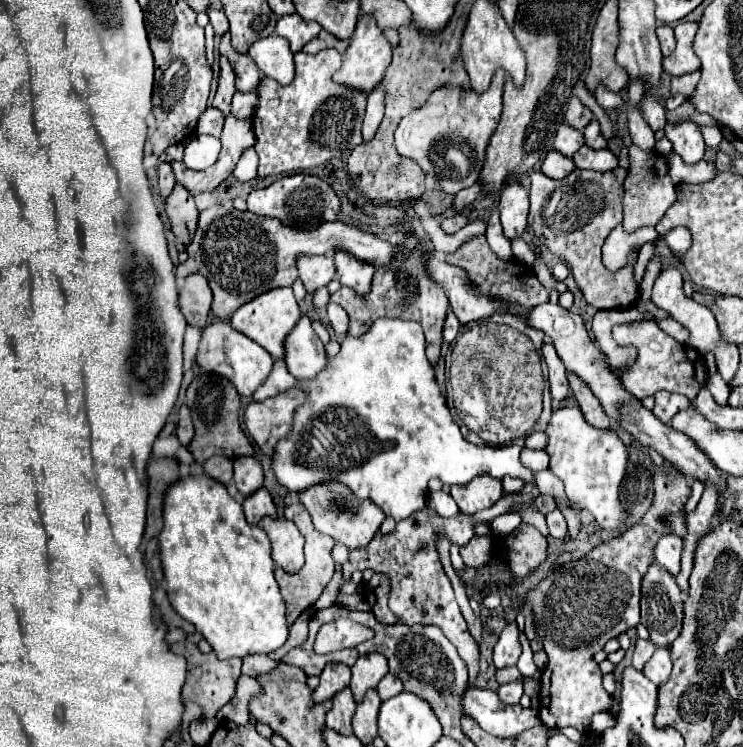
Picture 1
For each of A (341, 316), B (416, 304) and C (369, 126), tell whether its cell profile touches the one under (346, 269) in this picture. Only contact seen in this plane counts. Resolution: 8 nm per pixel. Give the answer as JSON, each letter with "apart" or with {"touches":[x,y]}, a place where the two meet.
{"A":"apart","B":{"touches":[359,293]},"C":"apart"}

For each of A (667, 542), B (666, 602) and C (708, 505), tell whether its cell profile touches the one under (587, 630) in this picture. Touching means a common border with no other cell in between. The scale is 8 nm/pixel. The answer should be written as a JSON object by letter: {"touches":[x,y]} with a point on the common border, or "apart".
{"A":{"touches":[660,538]},"B":{"touches":[640,591]},"C":{"touches":[683,526]}}

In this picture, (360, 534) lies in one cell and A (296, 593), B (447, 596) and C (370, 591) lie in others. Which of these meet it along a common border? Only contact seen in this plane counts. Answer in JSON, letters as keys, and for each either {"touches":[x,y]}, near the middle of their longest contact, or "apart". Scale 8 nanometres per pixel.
{"A":{"touches":[303,505]},"B":{"touches":[368,542]},"C":"apart"}

